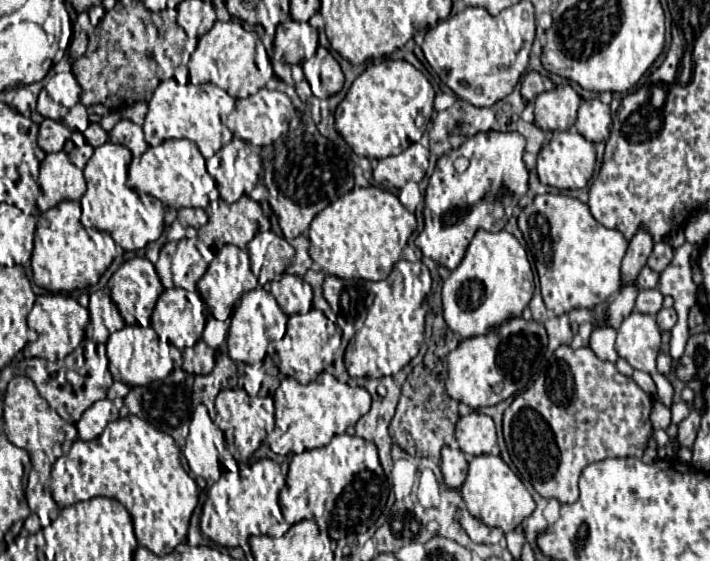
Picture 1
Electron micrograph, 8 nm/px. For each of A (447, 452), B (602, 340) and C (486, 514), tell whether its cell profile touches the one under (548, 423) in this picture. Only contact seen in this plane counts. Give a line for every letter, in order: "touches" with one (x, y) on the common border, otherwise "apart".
A: apart
B: touches (597, 356)
C: touches (520, 477)

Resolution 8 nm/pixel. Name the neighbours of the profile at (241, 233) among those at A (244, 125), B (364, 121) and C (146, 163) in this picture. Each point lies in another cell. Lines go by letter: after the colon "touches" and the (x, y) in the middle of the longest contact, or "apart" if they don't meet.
A: apart
B: apart
C: touches (212, 201)

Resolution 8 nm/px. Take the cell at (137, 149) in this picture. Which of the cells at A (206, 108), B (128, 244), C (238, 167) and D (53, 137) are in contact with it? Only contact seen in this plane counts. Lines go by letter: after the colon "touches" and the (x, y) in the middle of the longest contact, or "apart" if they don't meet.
A: touches (144, 137)
B: touches (123, 145)
C: apart
D: apart

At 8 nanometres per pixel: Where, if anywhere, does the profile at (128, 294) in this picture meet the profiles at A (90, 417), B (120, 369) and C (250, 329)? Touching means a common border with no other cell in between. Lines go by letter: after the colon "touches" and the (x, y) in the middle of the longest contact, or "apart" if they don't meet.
A: apart
B: touches (139, 325)
C: apart

